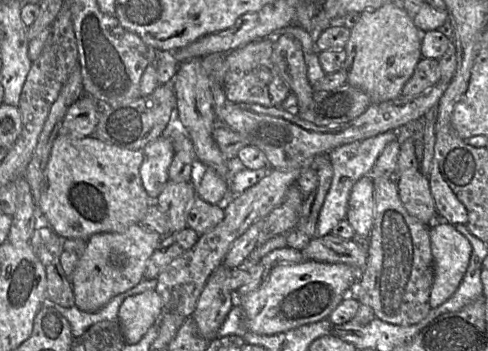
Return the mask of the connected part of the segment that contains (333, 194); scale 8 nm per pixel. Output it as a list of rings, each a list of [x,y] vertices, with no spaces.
[[[389,131],[368,139],[336,147],[327,153],[333,175],[330,188],[319,211],[316,223],[316,237],[323,237],[329,234],[339,221],[346,218],[348,201],[353,185],[360,178],[370,175],[377,158],[385,146],[397,138],[399,138],[397,131]]]

